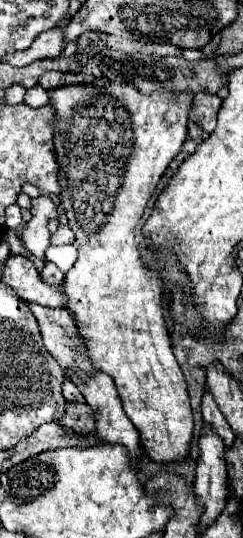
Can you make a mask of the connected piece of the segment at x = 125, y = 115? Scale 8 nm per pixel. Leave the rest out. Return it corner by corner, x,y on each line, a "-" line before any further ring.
102,76
92,84
52,88
48,96
54,108
54,152
60,168
60,200
64,200
68,224
76,234
74,246
78,248
78,260
64,280
66,294
70,298
68,310
78,318
80,336
88,346
88,356
94,362
94,368
114,378
124,412
138,428
140,444
146,454
154,462
182,460
188,454
194,430
192,408
164,322
164,282
160,272
150,268
140,256
136,226
144,214
146,202
158,186
158,180
188,138
188,114
194,106
195,95
176,94
168,92
168,88
160,88
160,92
144,96
144,92
136,92
132,84
116,84

